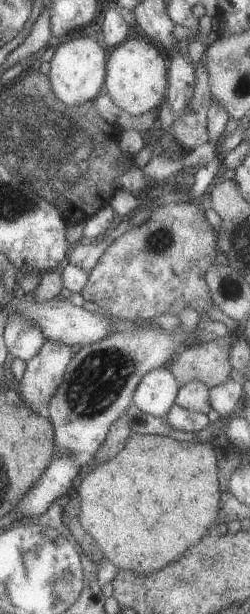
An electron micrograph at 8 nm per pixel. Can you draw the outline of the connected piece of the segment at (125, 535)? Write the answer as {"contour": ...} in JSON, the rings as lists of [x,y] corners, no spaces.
{"contour":[[[130,434],[124,447],[107,462],[92,463],[93,470],[88,473],[77,489],[74,491],[80,500],[79,522],[82,529],[92,537],[99,547],[103,557],[115,565],[118,570],[132,570],[137,573],[149,574],[167,566],[173,560],[179,558],[190,546],[196,545],[204,536],[208,536],[216,525],[216,514],[219,510],[221,487],[216,480],[216,463],[219,455],[214,453],[212,444],[205,441],[179,442],[170,436],[156,434]]]}

